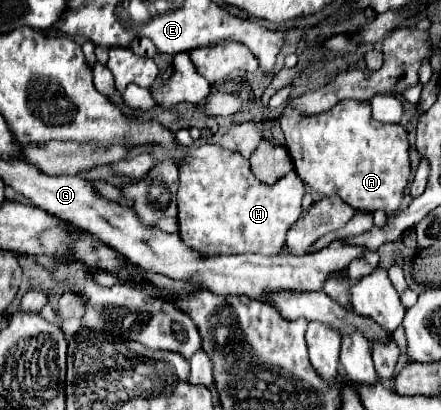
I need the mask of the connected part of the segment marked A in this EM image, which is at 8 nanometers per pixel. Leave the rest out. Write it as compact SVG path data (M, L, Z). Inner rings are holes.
M343 99L321 115L301 117L291 111L281 117L285 145L297 175L317 193L337 195L355 211L385 211L393 215L403 203L403 191L411 175L407 131L387 125L371 115L369 103Z

